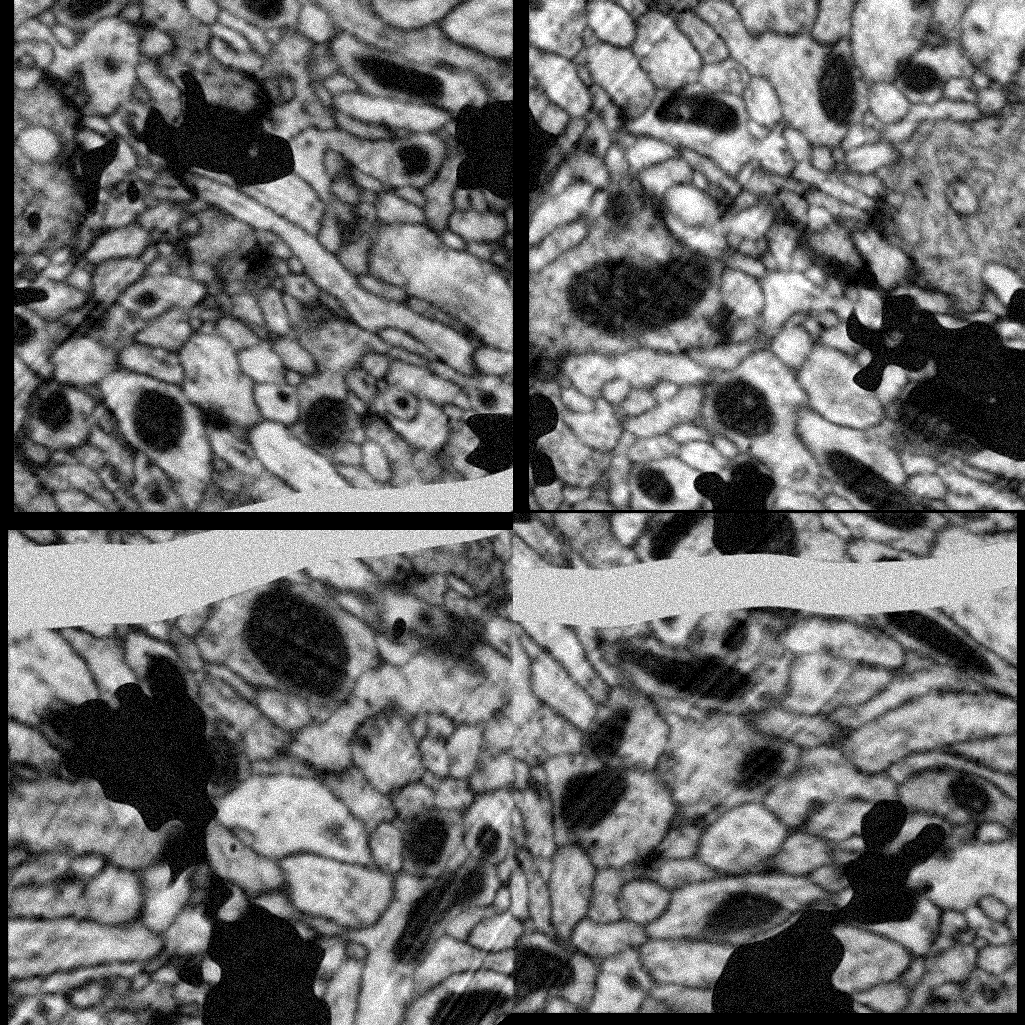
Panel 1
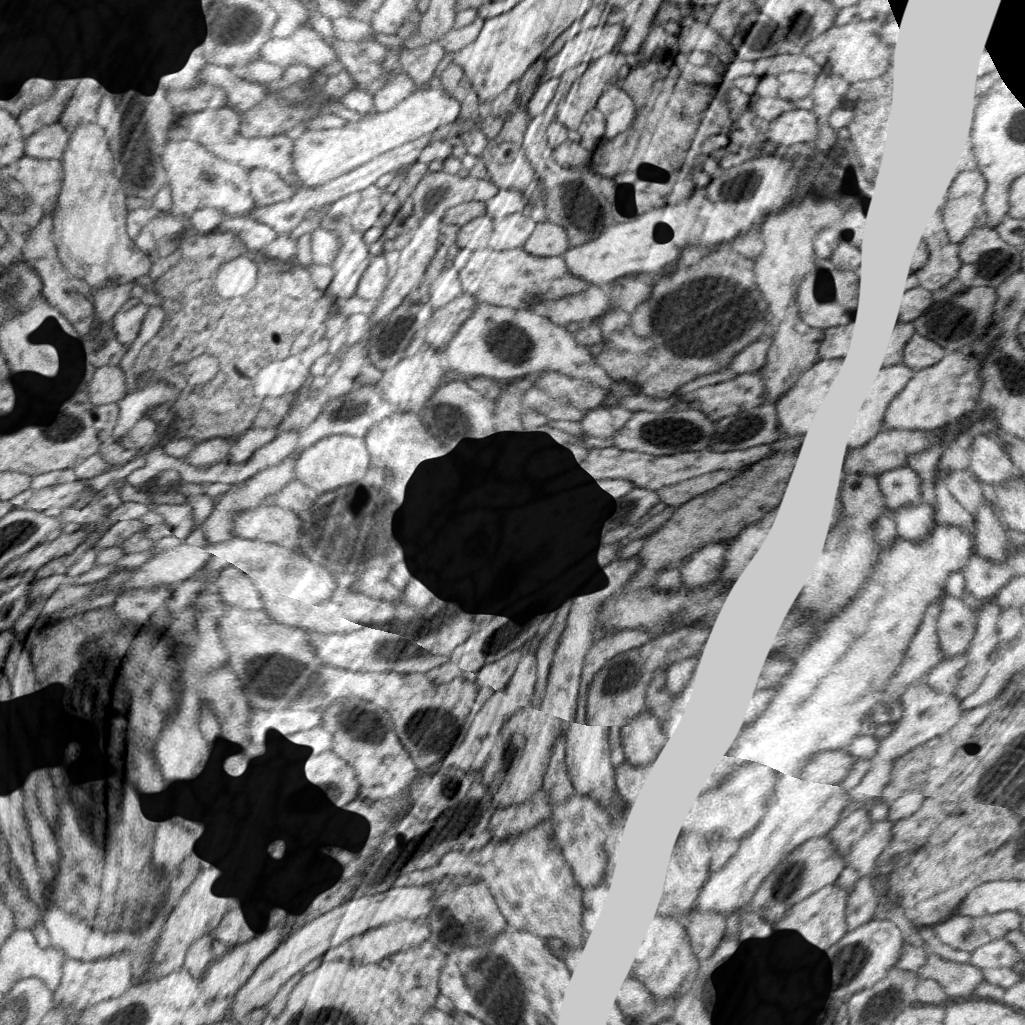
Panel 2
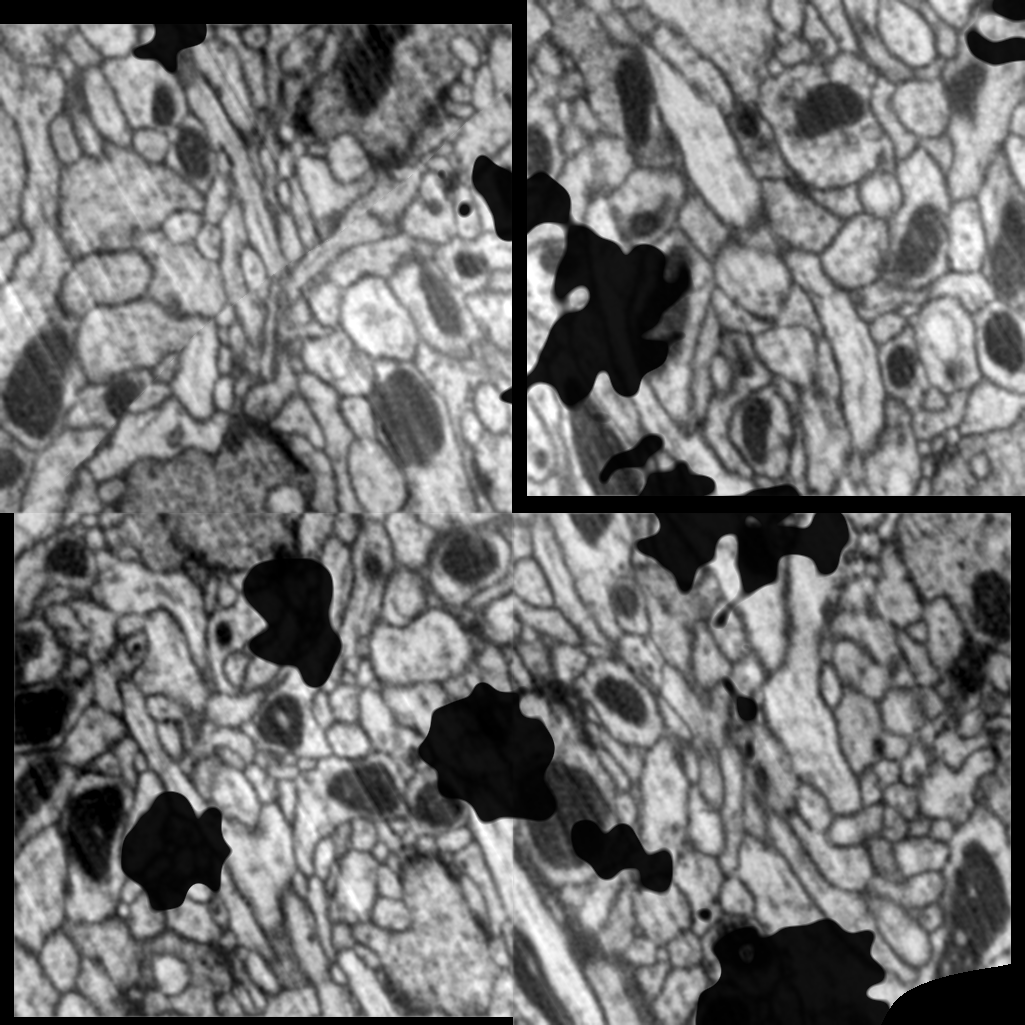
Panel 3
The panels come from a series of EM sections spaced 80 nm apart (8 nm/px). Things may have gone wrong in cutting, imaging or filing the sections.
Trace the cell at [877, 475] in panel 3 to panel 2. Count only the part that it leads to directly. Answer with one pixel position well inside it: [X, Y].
[825, 770]

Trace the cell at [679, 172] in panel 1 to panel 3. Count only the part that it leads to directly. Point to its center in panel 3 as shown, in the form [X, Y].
[254, 75]

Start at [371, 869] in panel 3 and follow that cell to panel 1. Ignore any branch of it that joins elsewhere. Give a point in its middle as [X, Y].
[428, 384]

